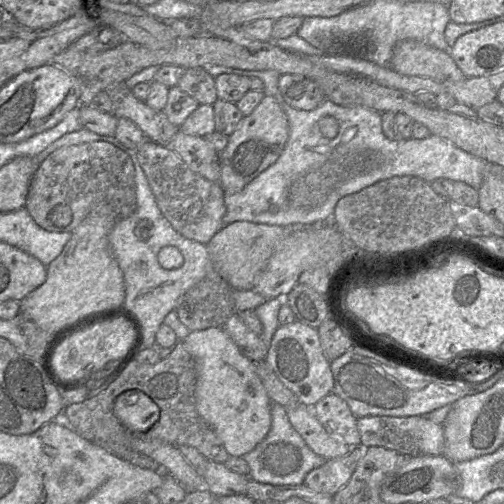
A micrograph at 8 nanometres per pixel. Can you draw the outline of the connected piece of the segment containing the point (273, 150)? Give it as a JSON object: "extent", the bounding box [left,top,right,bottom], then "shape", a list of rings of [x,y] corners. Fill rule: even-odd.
{"extent":[220,95,289,194],"shape":[[[265,95],[253,112],[244,116],[238,128],[229,136],[226,148],[220,153],[220,185],[225,194],[243,190],[260,173],[271,166],[282,153],[289,137],[289,123],[277,100]]]}

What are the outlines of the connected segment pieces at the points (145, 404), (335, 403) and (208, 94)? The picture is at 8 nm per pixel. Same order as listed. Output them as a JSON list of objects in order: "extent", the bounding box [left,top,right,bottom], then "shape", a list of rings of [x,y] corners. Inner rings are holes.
[{"extent":[114,389,160,434],"shape":[[[131,389],[121,393],[114,402],[114,415],[132,434],[142,434],[160,417],[160,408],[144,392]]]},{"extent":[312,393,360,447],"shape":[[[330,393],[320,399],[312,409],[318,421],[329,433],[339,435],[350,447],[360,446],[357,418],[343,399]]]},{"extent":[177,67,218,105],"shape":[[[203,67],[185,69],[177,86],[199,104],[213,105],[218,99],[215,77],[210,75]]]}]

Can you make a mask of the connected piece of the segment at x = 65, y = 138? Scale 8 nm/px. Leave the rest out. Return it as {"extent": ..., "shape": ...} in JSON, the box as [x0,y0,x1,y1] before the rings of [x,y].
{"extent":[35,128,140,166],"shape":[[[81,128],[78,131],[74,131],[74,132],[63,135],[62,137],[57,139],[55,142],[50,144],[44,151],[42,151],[35,158],[37,158],[37,161],[41,163],[42,161],[44,161],[44,159],[48,155],[50,155],[51,153],[53,153],[59,148],[72,146],[72,145],[79,145],[79,144],[88,143],[88,142],[99,142],[99,141],[111,143],[117,148],[123,150],[135,162],[136,166],[140,166],[137,155],[136,155],[136,150],[132,150],[124,146],[121,142],[119,142],[113,136],[98,135],[85,128]]]}

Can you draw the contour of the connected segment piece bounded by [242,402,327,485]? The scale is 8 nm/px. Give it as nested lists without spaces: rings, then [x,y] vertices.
[[[271,402],[271,427],[266,437],[250,452],[242,457],[250,467],[250,479],[272,485],[301,485],[311,470],[323,465],[327,460],[317,455],[292,426],[287,409]]]

